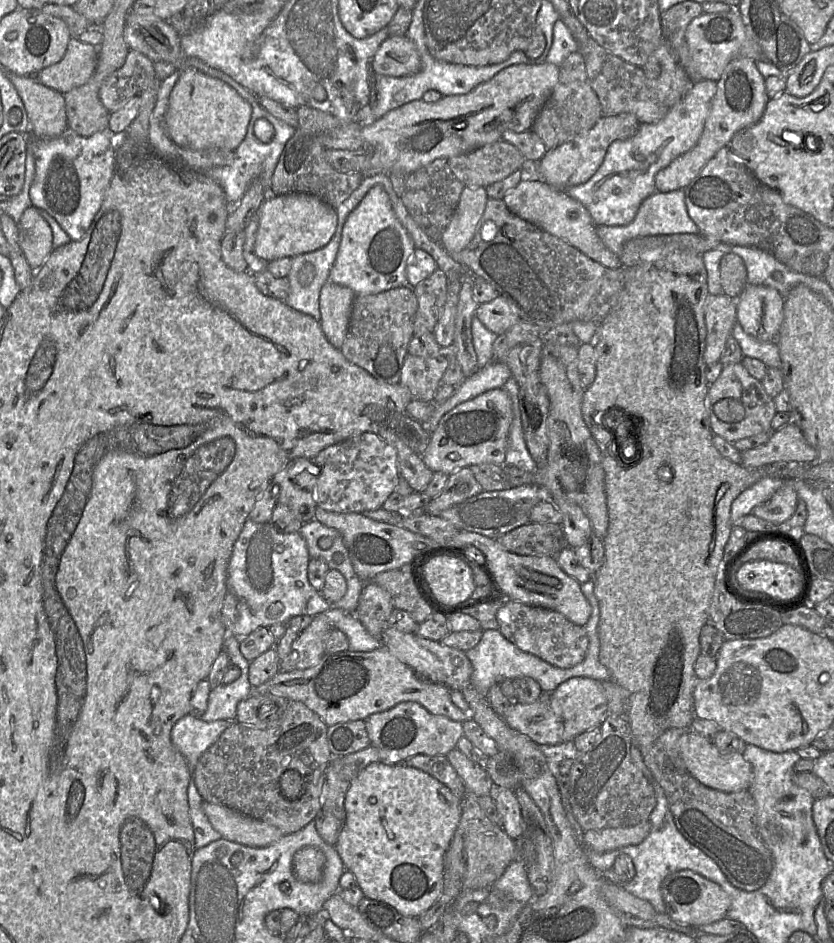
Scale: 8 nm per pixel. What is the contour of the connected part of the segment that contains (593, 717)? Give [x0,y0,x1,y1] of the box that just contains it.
[549,677,607,743]

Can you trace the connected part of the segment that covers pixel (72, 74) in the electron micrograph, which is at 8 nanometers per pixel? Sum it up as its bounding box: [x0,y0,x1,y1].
[35,38,98,94]

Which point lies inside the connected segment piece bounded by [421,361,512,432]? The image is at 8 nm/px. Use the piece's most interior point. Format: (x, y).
(494, 375)

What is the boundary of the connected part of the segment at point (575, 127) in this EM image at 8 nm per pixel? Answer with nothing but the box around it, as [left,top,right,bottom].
[532,51,603,150]

